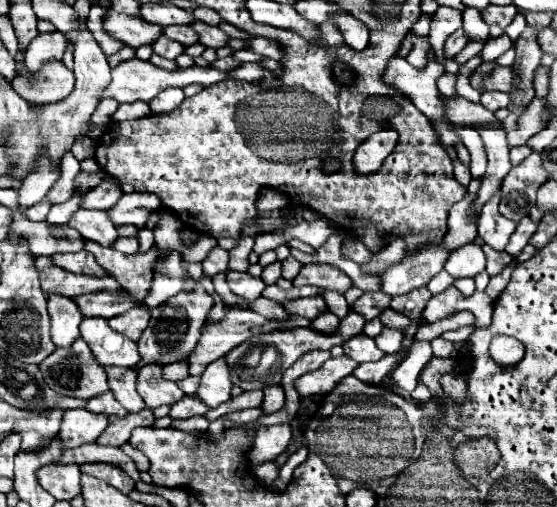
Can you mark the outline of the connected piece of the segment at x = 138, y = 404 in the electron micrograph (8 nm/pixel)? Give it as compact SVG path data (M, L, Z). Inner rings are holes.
M108 366L106 368L110 390L114 392L116 400L128 410L136 412L144 408L144 400L136 392L136 378L138 372L134 368L120 368L120 366Z

